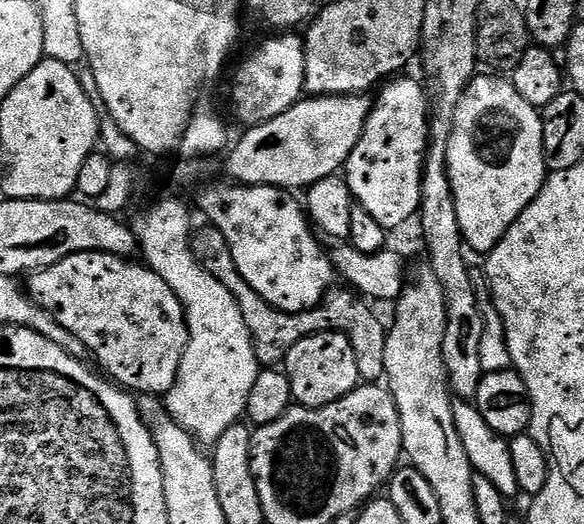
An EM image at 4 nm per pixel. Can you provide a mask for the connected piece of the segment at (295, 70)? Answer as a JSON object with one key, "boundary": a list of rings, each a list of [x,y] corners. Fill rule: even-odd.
{"boundary":[[[281,32],[276,36],[269,36],[265,43],[242,64],[233,78],[233,114],[242,122],[242,127],[258,126],[267,120],[275,120],[275,116],[283,116],[287,108],[301,101],[305,94],[305,40],[297,32]]]}

